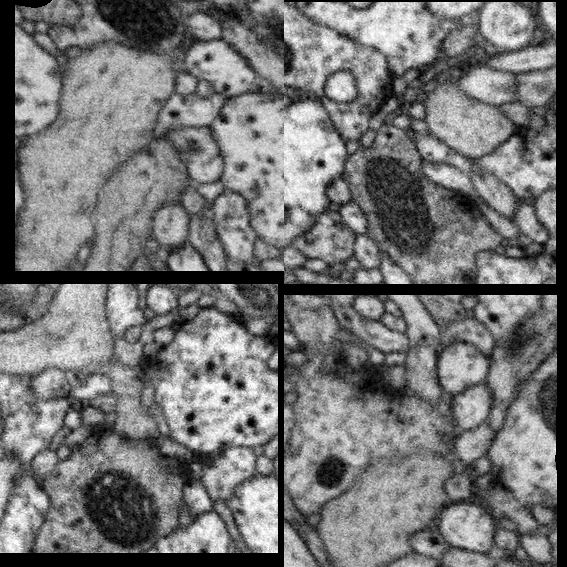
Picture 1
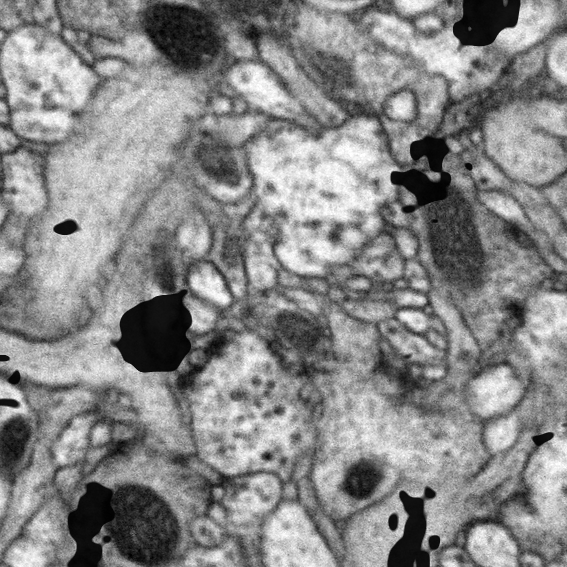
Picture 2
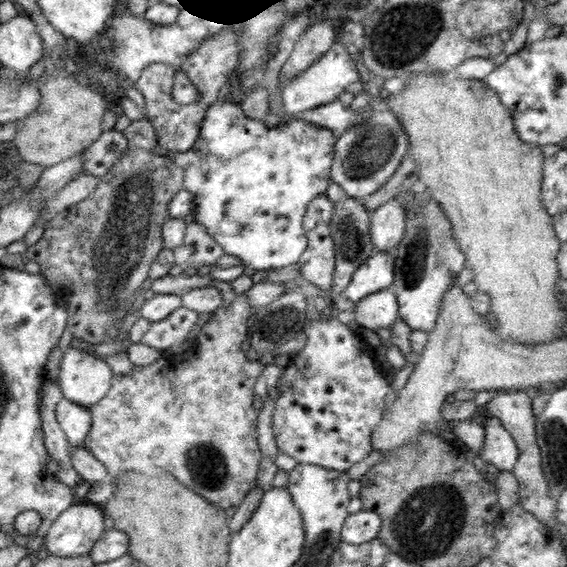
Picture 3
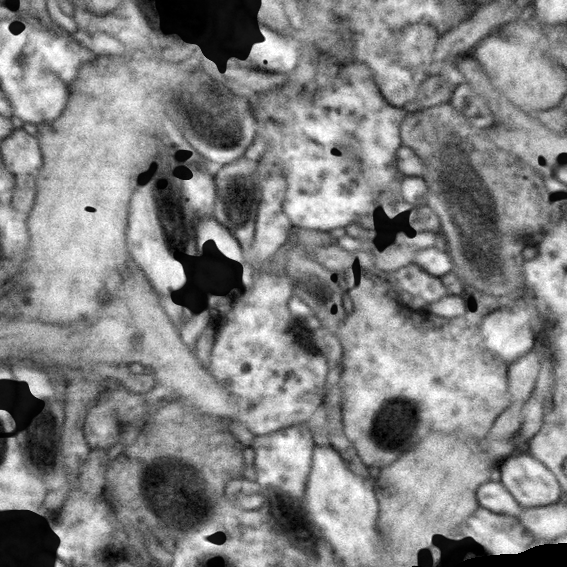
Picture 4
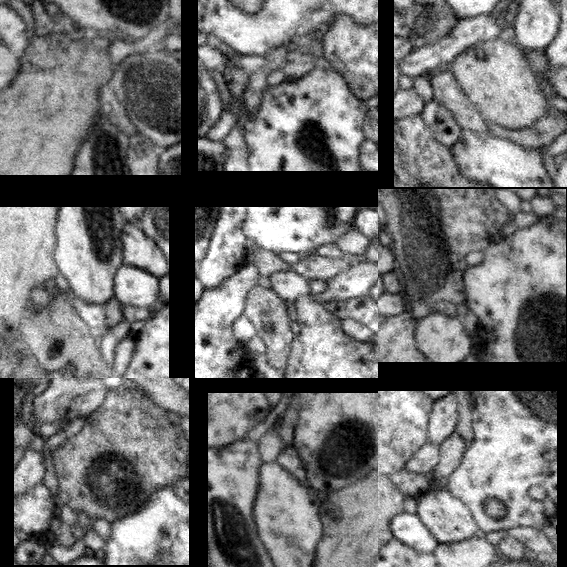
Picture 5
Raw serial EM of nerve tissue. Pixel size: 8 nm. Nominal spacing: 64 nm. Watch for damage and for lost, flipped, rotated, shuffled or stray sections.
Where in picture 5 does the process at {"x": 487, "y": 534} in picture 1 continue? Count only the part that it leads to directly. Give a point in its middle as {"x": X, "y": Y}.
{"x": 444, "y": 517}

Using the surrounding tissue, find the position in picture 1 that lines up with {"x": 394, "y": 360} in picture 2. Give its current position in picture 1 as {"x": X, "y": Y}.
{"x": 354, "y": 348}

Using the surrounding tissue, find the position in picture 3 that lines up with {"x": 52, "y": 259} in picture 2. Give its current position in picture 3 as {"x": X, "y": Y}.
{"x": 527, "y": 261}

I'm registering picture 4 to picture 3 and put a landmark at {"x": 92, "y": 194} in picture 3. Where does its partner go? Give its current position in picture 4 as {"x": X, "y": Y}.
{"x": 492, "y": 145}

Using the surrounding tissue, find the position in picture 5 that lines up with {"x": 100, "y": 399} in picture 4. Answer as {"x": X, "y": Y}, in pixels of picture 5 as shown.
{"x": 49, "y": 383}

